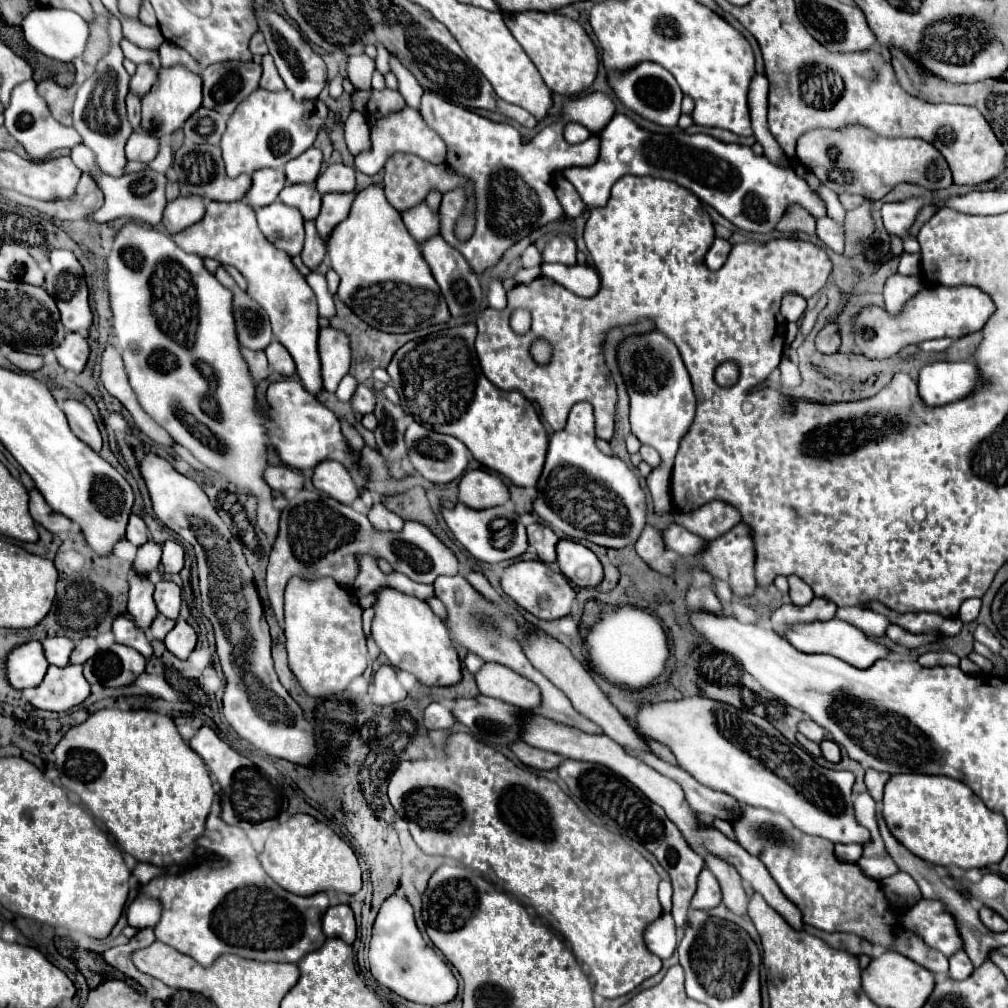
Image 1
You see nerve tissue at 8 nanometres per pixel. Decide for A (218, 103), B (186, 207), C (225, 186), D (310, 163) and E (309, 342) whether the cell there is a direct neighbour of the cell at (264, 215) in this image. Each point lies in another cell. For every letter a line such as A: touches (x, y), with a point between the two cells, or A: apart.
A: apart
B: apart
C: apart
D: apart
E: touches (267, 239)

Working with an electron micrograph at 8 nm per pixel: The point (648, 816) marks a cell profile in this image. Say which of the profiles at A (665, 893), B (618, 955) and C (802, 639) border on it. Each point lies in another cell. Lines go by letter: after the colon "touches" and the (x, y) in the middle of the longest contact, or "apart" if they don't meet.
A: touches (671, 895)
B: touches (615, 830)
C: apart

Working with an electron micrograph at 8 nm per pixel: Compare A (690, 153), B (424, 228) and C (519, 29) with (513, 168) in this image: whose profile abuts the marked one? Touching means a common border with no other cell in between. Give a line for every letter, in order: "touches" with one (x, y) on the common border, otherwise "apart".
A: touches (607, 123)
B: touches (440, 221)
C: touches (577, 95)

